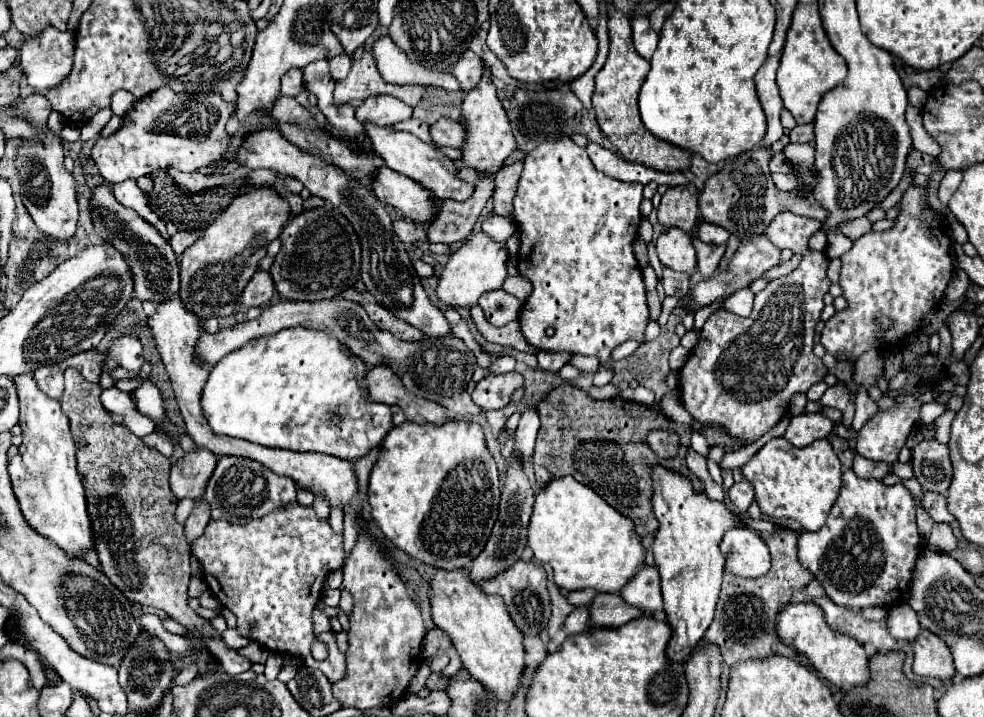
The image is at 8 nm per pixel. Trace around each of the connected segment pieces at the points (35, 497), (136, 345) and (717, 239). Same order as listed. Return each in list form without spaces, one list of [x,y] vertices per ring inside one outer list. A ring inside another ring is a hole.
[[[31,373],[15,375],[13,383],[19,397],[19,425],[23,435],[17,455],[9,461],[9,475],[17,501],[25,519],[37,533],[55,541],[69,557],[83,559],[83,553],[93,549],[93,531],[89,525],[83,483],[75,469],[75,441],[69,431],[69,419],[61,411],[59,401],[37,389],[37,381]]]
[[[123,337],[119,341],[113,341],[111,349],[107,351],[107,357],[113,357],[121,367],[139,373],[143,365],[143,347],[137,337]]]
[[[703,221],[703,223],[699,223],[697,237],[699,237],[703,243],[721,245],[721,243],[727,243],[727,239],[729,239],[729,233],[727,233],[723,227],[719,227],[719,225],[711,225],[711,223]]]

